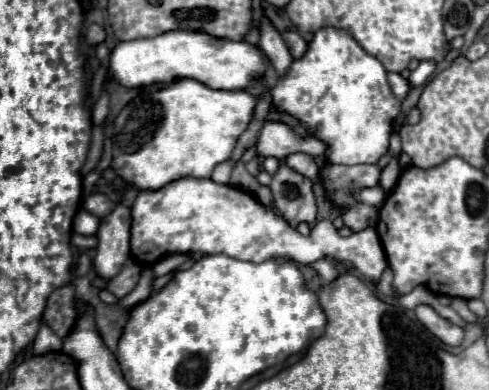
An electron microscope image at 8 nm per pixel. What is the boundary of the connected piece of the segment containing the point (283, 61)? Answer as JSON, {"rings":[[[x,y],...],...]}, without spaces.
{"rings":[[[268,19],[260,21],[260,43],[258,45],[268,55],[270,63],[274,65],[278,75],[282,75],[282,71],[286,71],[286,67],[290,67],[292,55],[290,55],[286,43],[282,41],[280,33],[274,29],[274,25]]]}

